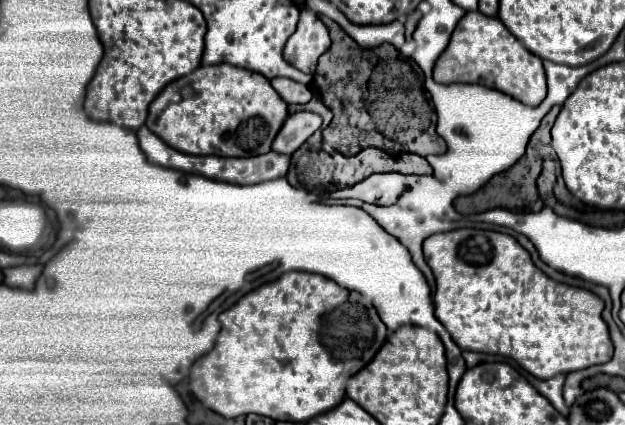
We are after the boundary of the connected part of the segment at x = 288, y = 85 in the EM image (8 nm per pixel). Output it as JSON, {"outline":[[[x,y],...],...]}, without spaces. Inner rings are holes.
{"outline":[[[284,77],[272,79],[270,83],[286,103],[308,103],[312,99],[312,91],[308,85],[302,85],[292,79],[284,79]]]}

